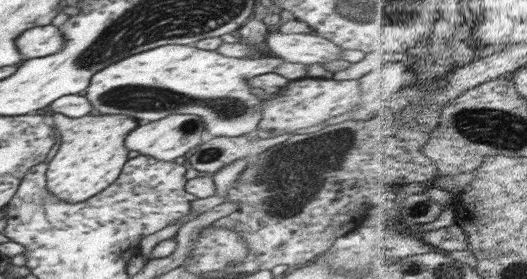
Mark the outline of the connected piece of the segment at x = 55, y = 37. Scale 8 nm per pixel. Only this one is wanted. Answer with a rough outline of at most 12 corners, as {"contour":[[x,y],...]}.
{"contour":[[55,25],[25,31],[17,39],[24,60],[53,55],[63,47]]}

